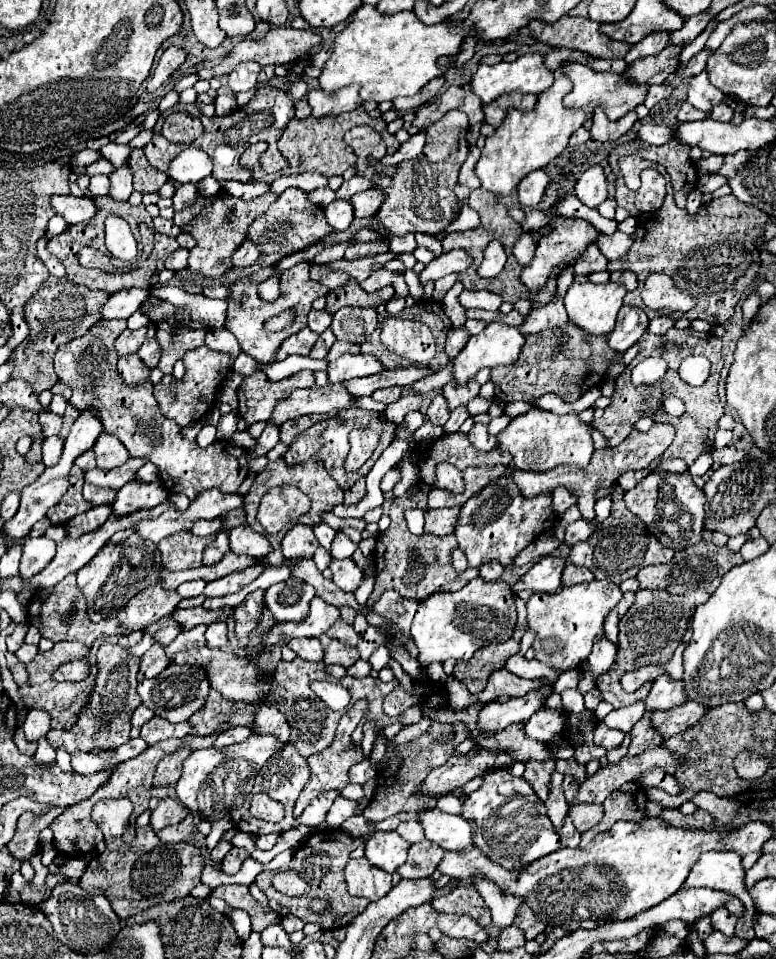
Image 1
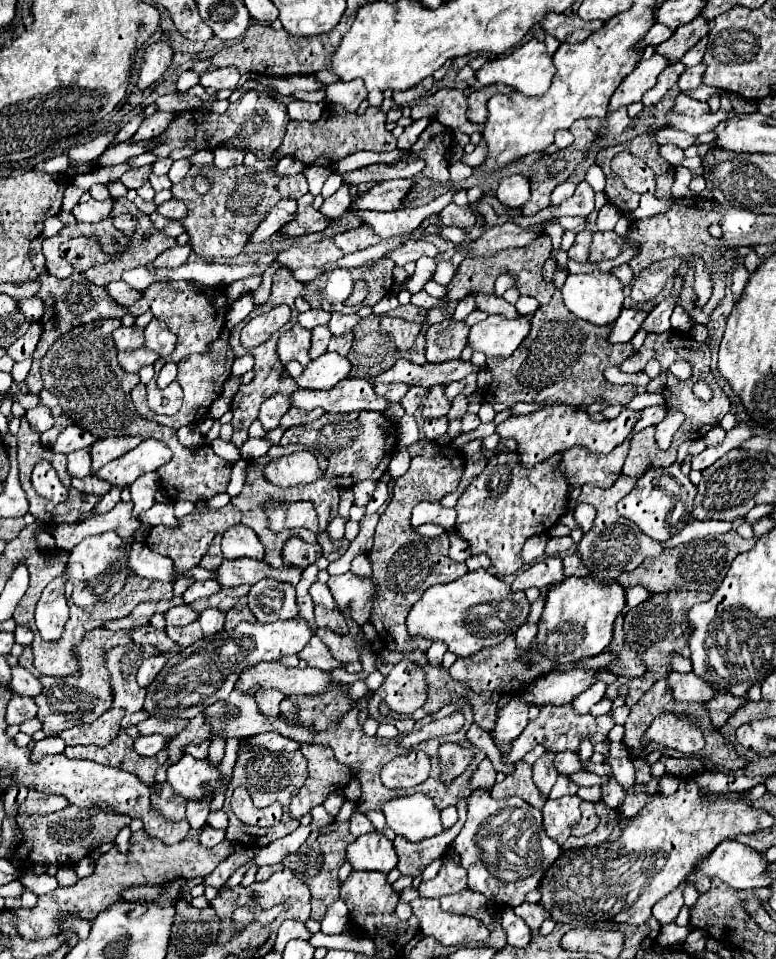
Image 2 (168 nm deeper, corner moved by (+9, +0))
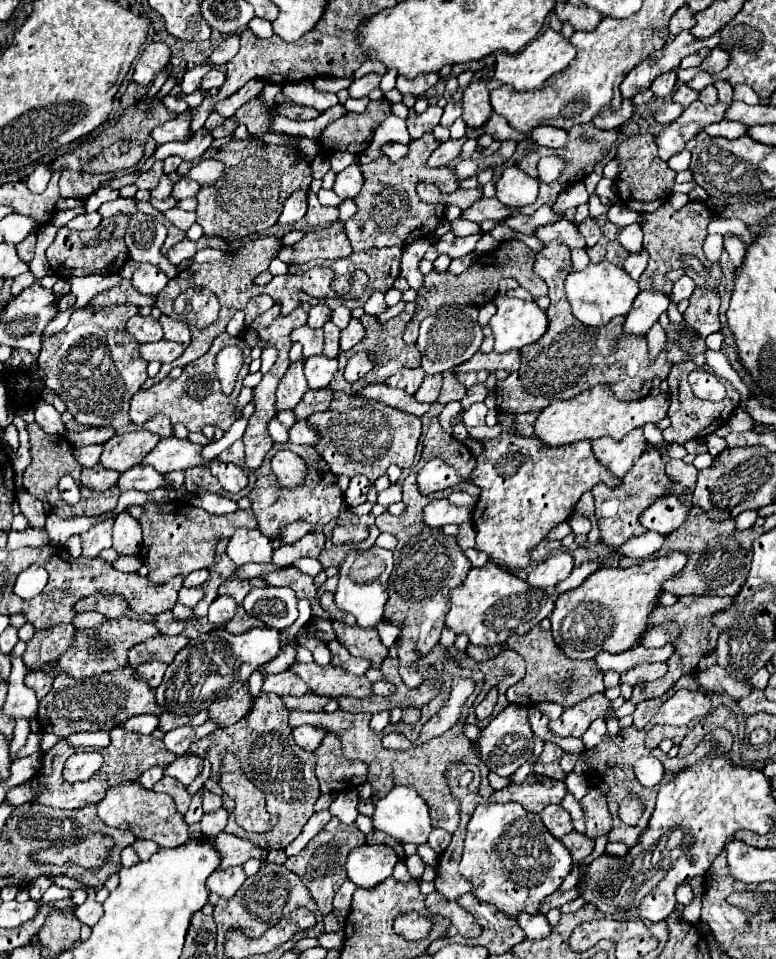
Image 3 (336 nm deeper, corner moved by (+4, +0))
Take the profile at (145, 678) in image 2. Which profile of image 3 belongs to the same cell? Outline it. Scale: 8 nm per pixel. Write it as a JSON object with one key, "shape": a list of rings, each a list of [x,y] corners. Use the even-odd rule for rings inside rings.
{"shape":[[[144,662],[144,664],[140,664],[140,666],[136,668],[136,672],[138,672],[152,688],[156,688],[156,686],[162,682],[162,676],[164,676],[166,668],[168,668],[168,664],[164,664],[164,662]]]}

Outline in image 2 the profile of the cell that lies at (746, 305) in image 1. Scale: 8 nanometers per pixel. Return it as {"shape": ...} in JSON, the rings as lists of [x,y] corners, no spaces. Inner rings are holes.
{"shape":[[[739,266],[735,272],[733,272],[733,284],[731,284],[731,290],[733,290],[733,296],[739,300],[743,296],[743,290],[749,282],[749,272],[745,270],[745,266]]]}

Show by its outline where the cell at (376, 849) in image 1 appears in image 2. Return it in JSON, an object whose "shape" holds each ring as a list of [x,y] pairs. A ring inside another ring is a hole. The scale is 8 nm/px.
{"shape":[[[369,832],[365,836],[359,836],[347,848],[347,860],[351,862],[353,870],[377,870],[385,874],[397,866],[393,842],[387,840],[381,832]]]}

